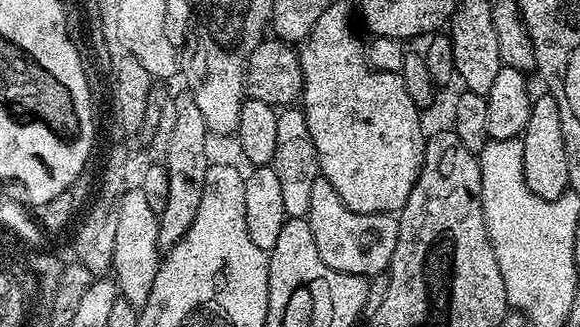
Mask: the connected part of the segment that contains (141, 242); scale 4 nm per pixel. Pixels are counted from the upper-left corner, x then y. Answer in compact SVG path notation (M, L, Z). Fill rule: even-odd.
M140 188L127 189L118 202L116 248L112 267L112 277L118 284L119 295L127 298L133 306L142 307L152 293L152 280L156 280L159 261L158 215L152 212Z

